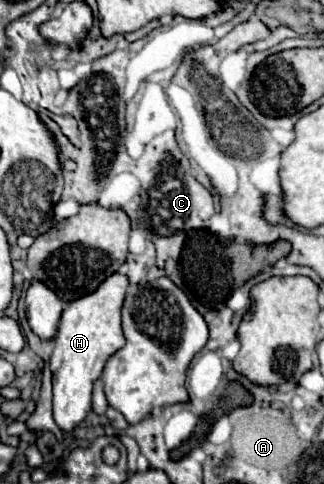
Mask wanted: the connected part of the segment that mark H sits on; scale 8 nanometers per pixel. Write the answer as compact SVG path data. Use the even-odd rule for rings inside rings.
M115 272L103 280L95 292L69 302L69 306L63 310L55 348L49 360L53 374L53 418L61 430L71 430L81 420L85 420L91 410L93 382L101 376L107 358L125 346L121 306L127 286L127 276Z

